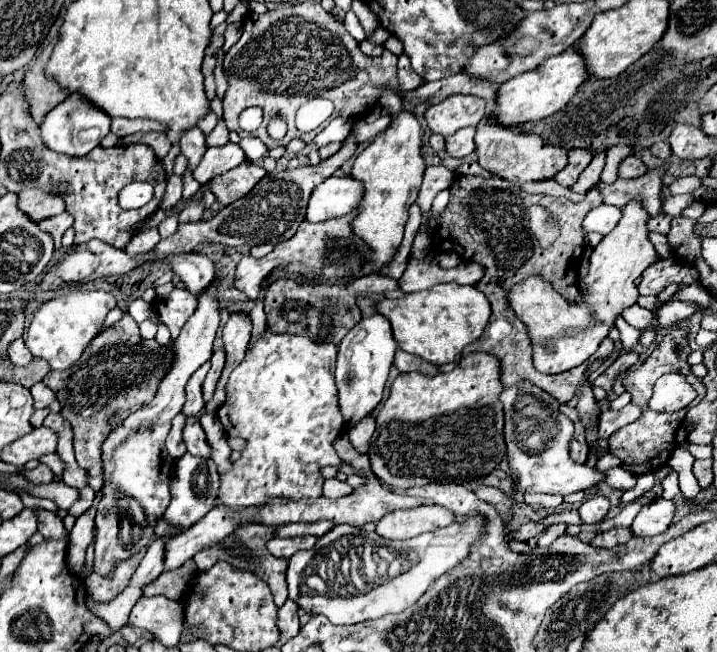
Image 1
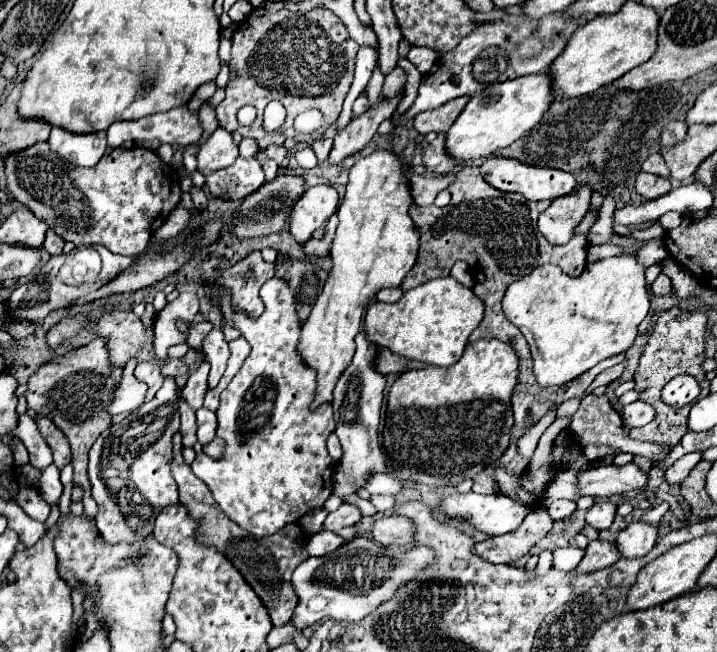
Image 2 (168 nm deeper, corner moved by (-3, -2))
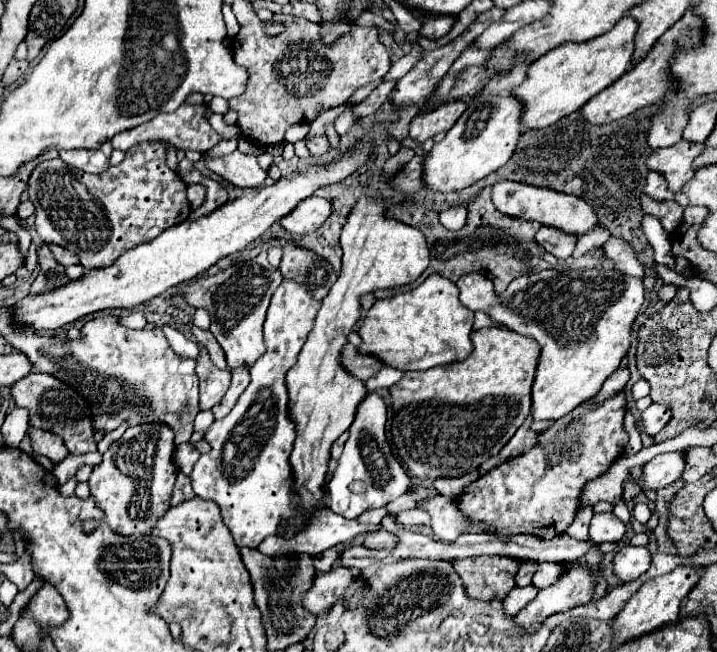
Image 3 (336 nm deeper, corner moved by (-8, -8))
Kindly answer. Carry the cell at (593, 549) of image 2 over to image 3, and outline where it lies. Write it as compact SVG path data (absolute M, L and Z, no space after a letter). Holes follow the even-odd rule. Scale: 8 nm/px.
M588 567L570 569L554 585L542 589L534 601L530 601L518 615L516 623L526 631L536 631L540 623L552 615L566 611L574 605L588 603L592 599L592 577L588 577Z

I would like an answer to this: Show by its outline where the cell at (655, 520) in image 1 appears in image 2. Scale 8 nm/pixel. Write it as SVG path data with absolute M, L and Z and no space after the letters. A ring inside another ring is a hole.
M631 523L617 535L617 551L625 559L639 559L645 557L657 541L657 525L647 523Z

